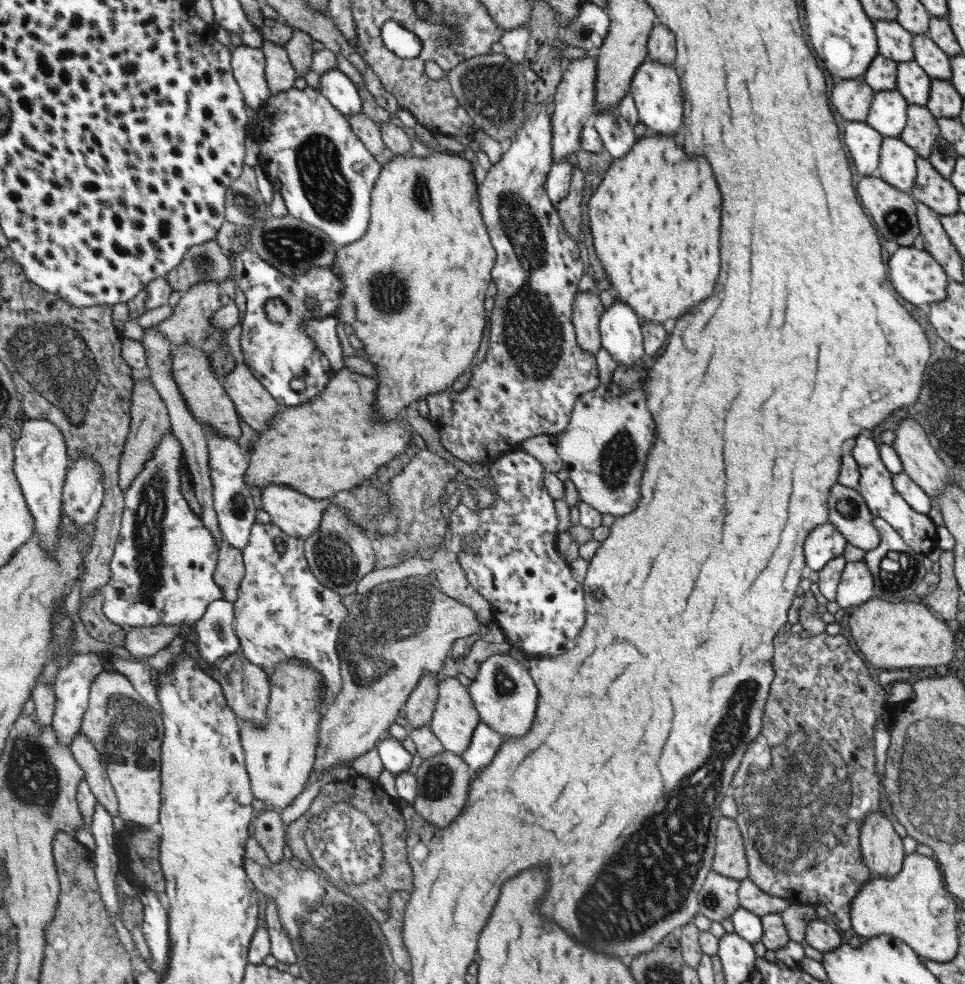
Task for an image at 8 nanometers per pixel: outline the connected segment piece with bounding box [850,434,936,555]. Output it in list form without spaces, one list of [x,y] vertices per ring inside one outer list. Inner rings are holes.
[[[862,434],[855,438],[855,446],[850,455],[856,462],[859,471],[857,490],[863,497],[866,507],[873,517],[882,518],[891,529],[895,531],[902,541],[915,552],[925,555],[935,547],[936,527],[926,514],[915,512],[892,487],[892,477],[890,472],[884,467],[878,454],[878,442],[866,438]]]

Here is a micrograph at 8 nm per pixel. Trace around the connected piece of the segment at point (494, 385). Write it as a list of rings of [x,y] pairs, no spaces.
[[[537,103],[530,107],[527,111],[525,124],[521,125],[516,134],[511,138],[509,148],[503,152],[497,163],[491,164],[481,184],[477,185],[479,210],[483,224],[486,226],[491,246],[496,254],[494,265],[490,270],[490,278],[495,283],[496,293],[493,296],[494,305],[489,318],[490,333],[487,340],[488,349],[481,362],[467,368],[467,370],[471,371],[471,376],[469,376],[469,382],[467,382],[467,386],[463,390],[454,392],[451,389],[447,389],[439,393],[429,394],[425,398],[428,407],[428,421],[439,433],[441,446],[447,453],[455,456],[455,458],[459,458],[463,462],[478,462],[479,464],[488,465],[505,453],[519,451],[519,446],[527,438],[537,435],[557,435],[562,430],[565,430],[569,421],[569,415],[571,415],[571,410],[573,409],[573,404],[577,401],[577,398],[581,394],[590,392],[599,386],[599,379],[597,378],[598,368],[595,357],[591,353],[586,353],[579,348],[571,322],[571,305],[574,294],[577,292],[578,282],[582,277],[583,264],[579,257],[575,238],[565,230],[554,205],[551,204],[548,196],[545,194],[543,186],[546,175],[549,173],[550,166],[552,165],[550,113],[550,105],[547,103]]]

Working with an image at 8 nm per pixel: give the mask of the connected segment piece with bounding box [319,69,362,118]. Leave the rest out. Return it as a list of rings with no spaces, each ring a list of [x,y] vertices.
[[[328,70],[321,77],[319,89],[346,118],[362,112],[361,99],[356,86],[340,70]]]

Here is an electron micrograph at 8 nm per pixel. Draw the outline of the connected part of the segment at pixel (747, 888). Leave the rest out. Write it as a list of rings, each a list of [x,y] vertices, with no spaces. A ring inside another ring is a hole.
[[[747,877],[739,881],[738,884],[737,897],[739,906],[756,916],[761,917],[765,914],[780,913],[790,905],[783,898],[761,892]]]

